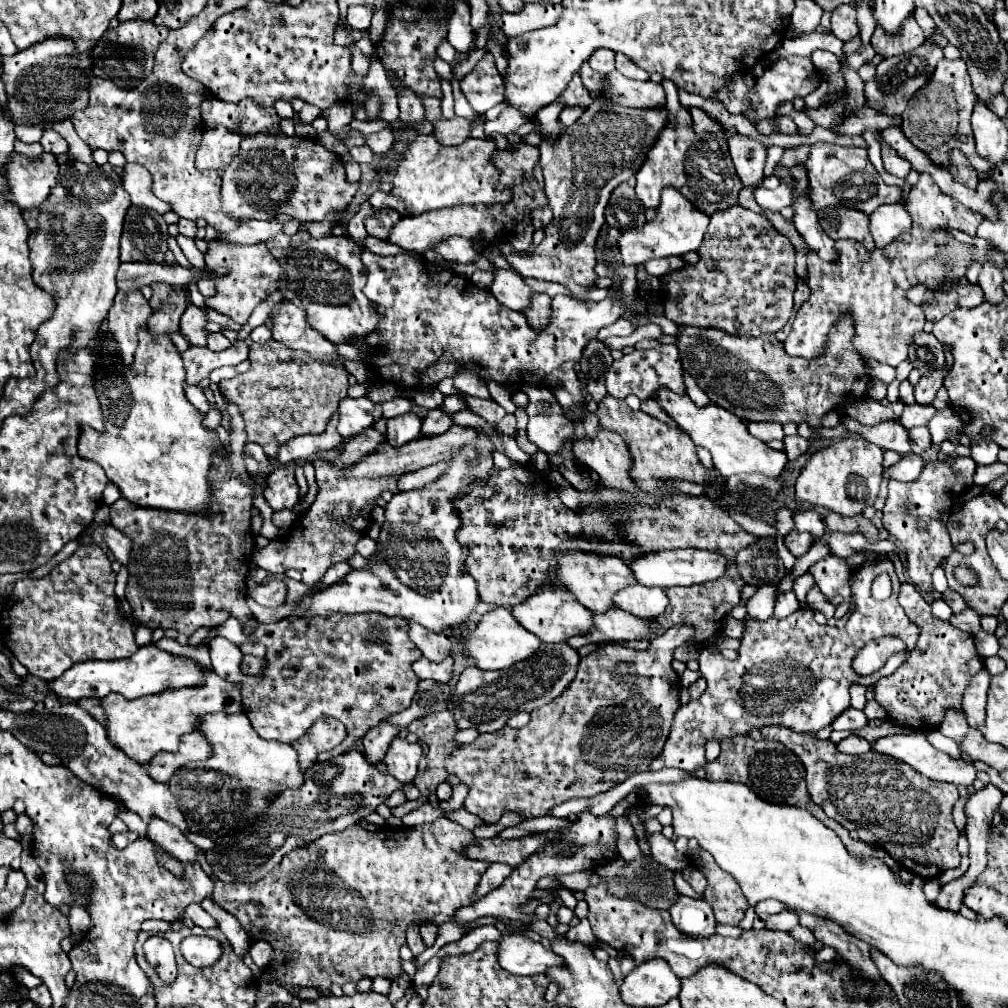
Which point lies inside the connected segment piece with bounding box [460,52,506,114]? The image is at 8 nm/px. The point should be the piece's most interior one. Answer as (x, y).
(484, 87)

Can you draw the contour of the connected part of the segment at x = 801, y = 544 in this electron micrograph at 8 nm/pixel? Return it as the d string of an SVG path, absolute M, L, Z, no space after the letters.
M790 532L788 536L784 536L784 544L788 546L788 550L794 554L794 556L802 556L810 550L812 546L812 536L808 532Z

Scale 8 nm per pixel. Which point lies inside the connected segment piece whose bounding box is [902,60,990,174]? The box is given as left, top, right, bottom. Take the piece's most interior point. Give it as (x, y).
(937, 120)

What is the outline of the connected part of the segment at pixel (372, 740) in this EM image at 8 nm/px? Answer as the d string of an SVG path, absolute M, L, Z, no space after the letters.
M384 720L378 726L370 728L368 734L362 740L364 742L364 754L366 754L368 762L374 764L374 762L382 760L386 756L388 748L390 748L392 740L398 734L400 734L400 728L394 726L394 724L390 724L390 722L384 722Z

